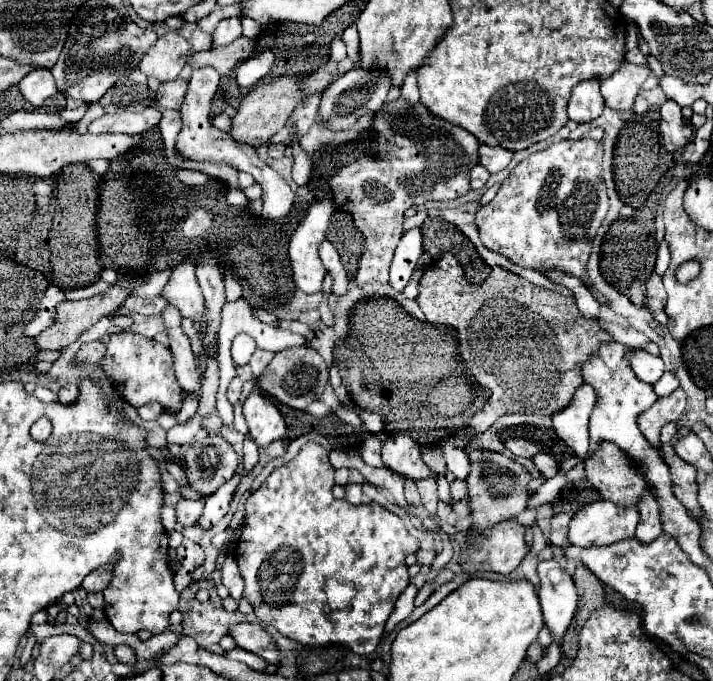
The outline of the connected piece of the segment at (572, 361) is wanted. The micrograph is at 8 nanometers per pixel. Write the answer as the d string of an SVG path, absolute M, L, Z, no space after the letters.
M443 254L439 260L433 262L431 268L425 270L419 282L417 304L421 306L427 322L447 324L457 330L457 338L461 344L461 360L465 362L467 372L475 378L475 382L481 388L491 390L491 396L485 402L485 406L479 412L475 412L453 436L455 446L461 450L469 448L473 434L485 432L497 418L505 414L545 412L545 416L549 416L551 410L561 410L561 406L569 406L569 398L573 398L577 386L585 384L581 366L589 358L593 358L593 354L597 354L601 342L613 340L611 334L599 328L597 320L585 318L579 312L573 296L563 296L553 290L537 288L521 276L511 274L499 266L491 270L483 284L471 284L467 282L463 268L457 264L457 258L453 254Z

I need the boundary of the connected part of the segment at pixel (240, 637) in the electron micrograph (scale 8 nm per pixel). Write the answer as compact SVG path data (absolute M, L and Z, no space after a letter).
M251 622L233 624L233 626L229 626L229 636L233 636L233 640L239 648L253 652L253 654L265 658L267 662L273 662L273 664L281 662L281 652L273 644L271 634L267 630L263 630L259 624L251 624Z

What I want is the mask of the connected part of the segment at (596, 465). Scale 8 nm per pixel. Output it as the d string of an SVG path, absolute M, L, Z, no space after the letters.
M599 442L599 448L585 460L585 472L601 498L617 506L635 506L647 490L647 480L633 470L627 454L613 442Z

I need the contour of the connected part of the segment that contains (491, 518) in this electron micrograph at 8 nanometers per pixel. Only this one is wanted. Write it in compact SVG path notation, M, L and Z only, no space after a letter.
M467 450L469 458L471 458L471 474L467 478L469 484L469 498L471 498L471 514L473 514L473 530L489 530L495 524L515 518L517 514L521 514L527 508L527 484L531 482L529 472L509 460L503 454L497 452L483 452L483 450Z

